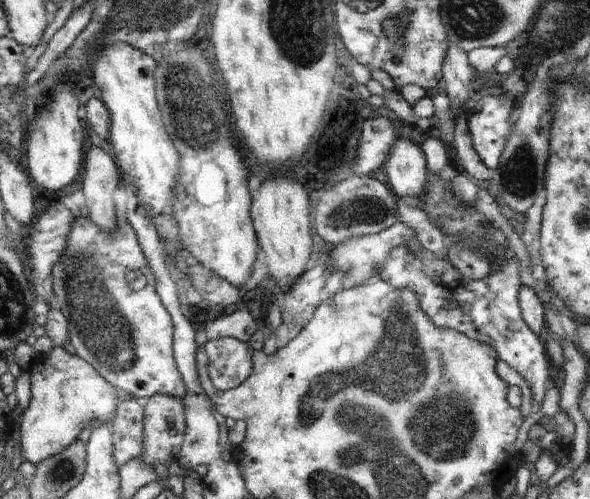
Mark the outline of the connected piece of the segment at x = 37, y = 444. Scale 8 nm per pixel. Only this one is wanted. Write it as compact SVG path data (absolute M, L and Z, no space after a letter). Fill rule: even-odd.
M55 346L47 354L38 357L28 368L30 375L31 401L27 409L20 417L19 444L23 449L27 462L38 464L40 461L61 453L67 449L81 433L82 429L110 425L112 419L116 416L119 396L116 393L116 387L112 386L106 379L99 375L87 361L79 357L76 353L70 354L65 348Z

